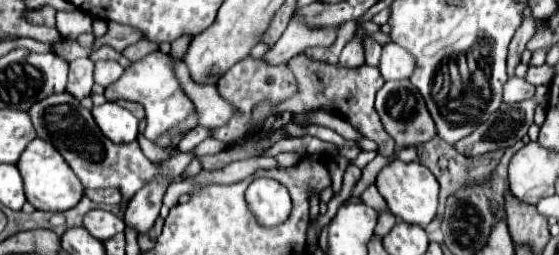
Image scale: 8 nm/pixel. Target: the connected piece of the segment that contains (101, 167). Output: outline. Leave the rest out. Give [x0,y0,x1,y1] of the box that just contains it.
[28,92,194,200]

